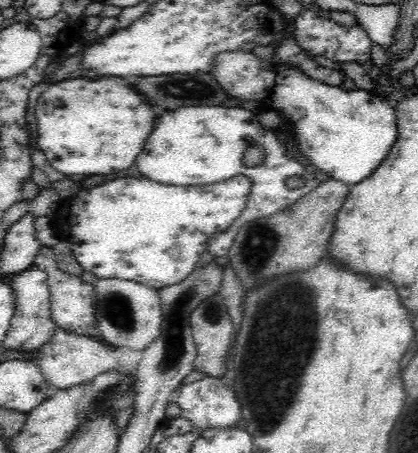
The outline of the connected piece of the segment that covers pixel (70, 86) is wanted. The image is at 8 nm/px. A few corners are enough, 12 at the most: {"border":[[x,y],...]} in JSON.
{"border":[[122,77],[52,83],[37,145],[64,175],[130,169],[158,117]]}

